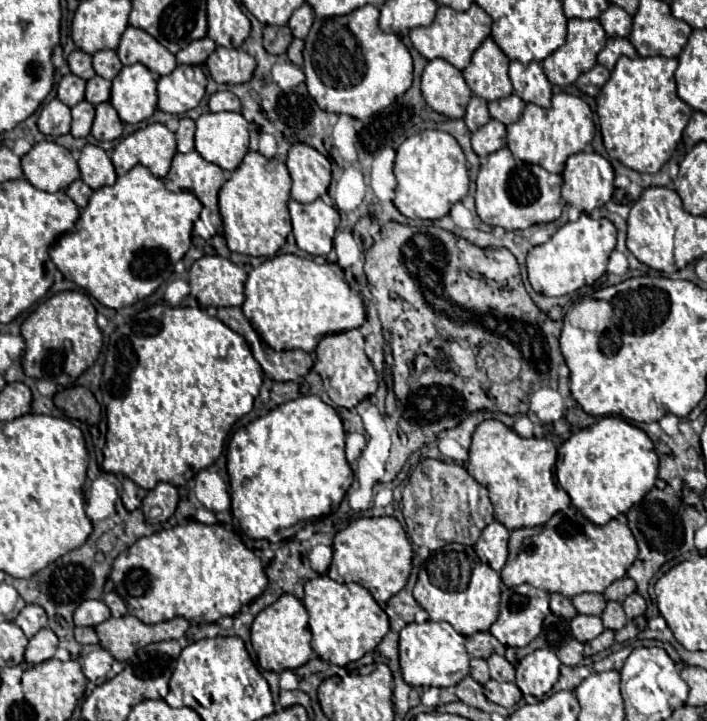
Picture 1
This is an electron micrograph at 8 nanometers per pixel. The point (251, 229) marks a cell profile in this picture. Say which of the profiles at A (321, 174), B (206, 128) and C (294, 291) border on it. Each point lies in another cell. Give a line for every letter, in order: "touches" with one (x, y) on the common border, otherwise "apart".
A: touches (291, 179)
B: touches (241, 161)
C: touches (270, 257)

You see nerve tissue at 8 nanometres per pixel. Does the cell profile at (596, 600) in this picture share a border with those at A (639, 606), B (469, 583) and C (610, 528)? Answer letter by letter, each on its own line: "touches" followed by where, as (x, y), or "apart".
A: apart
B: apart
C: touches (587, 592)

